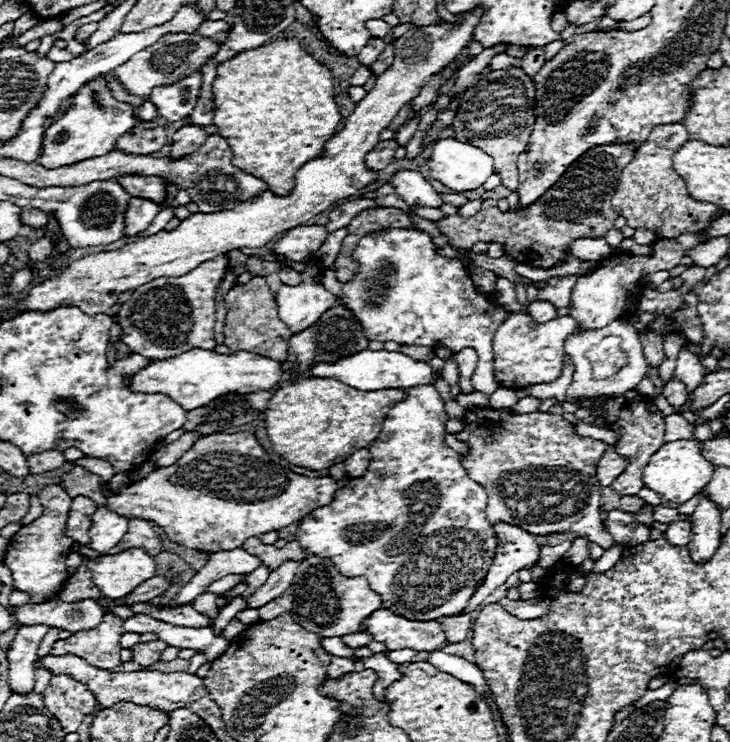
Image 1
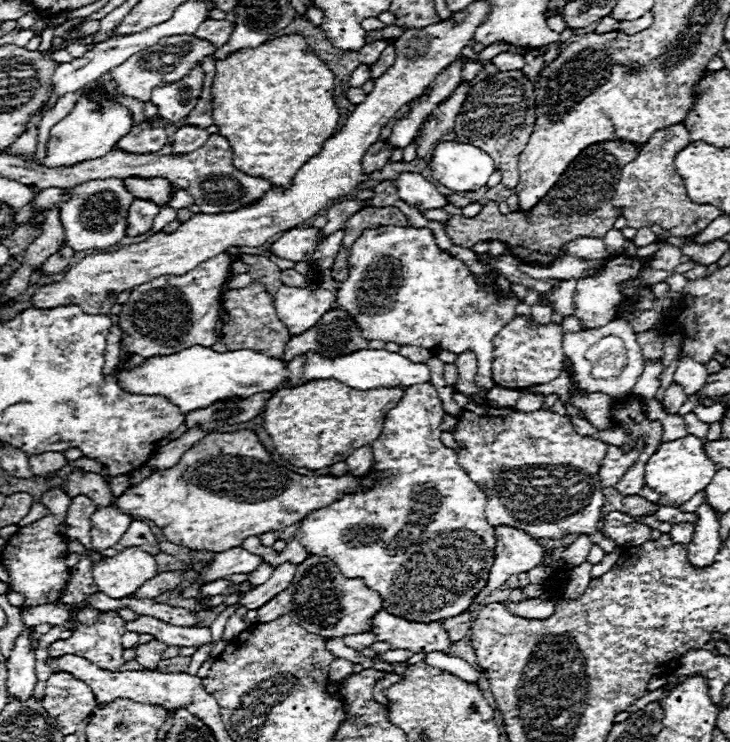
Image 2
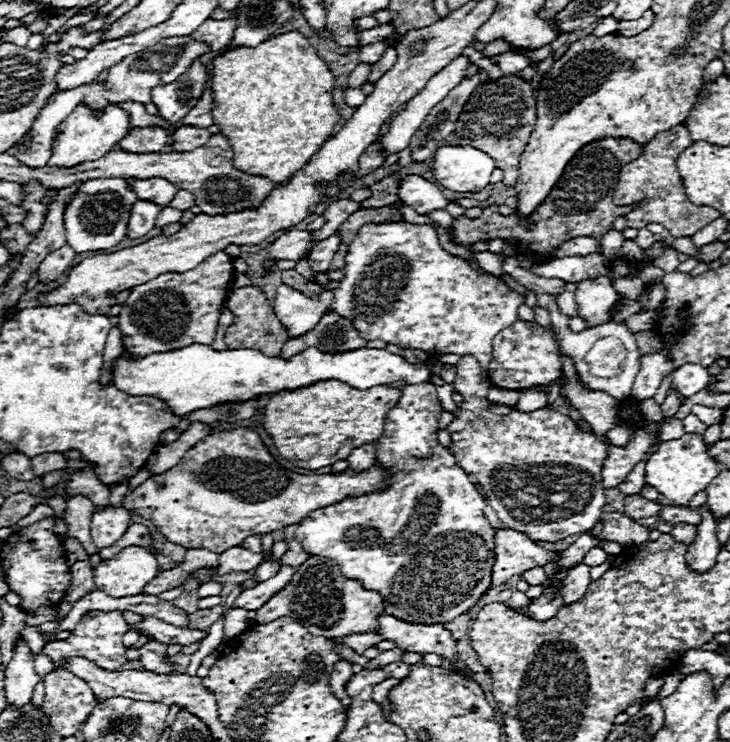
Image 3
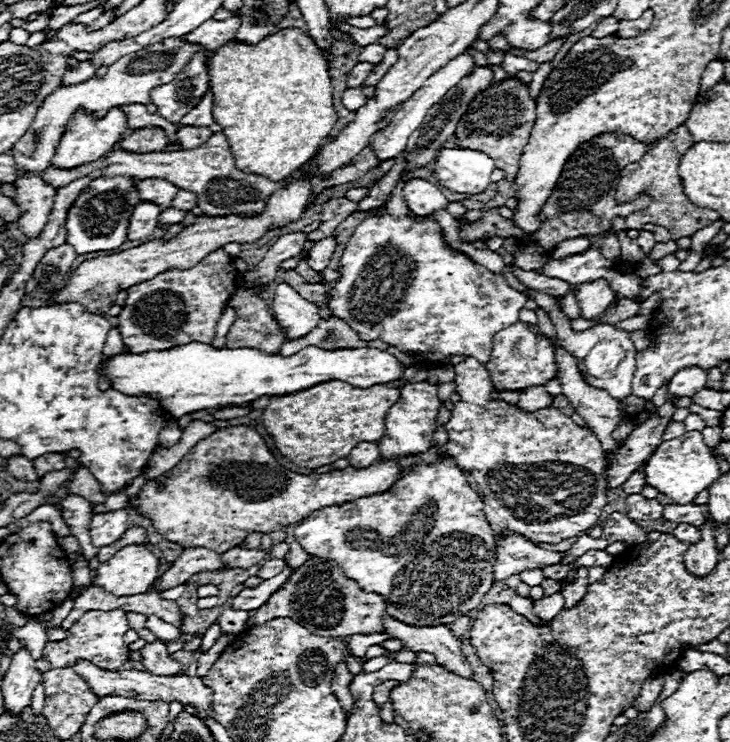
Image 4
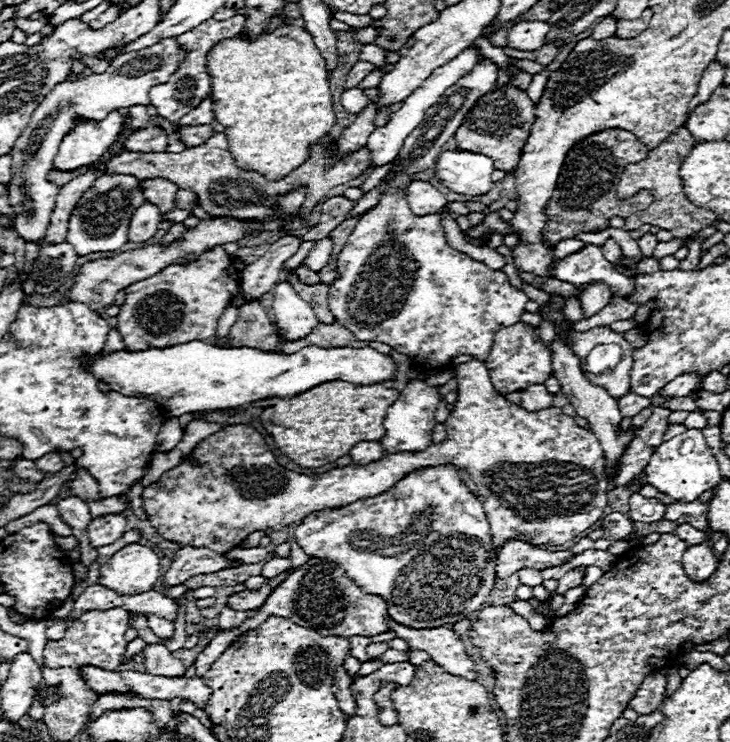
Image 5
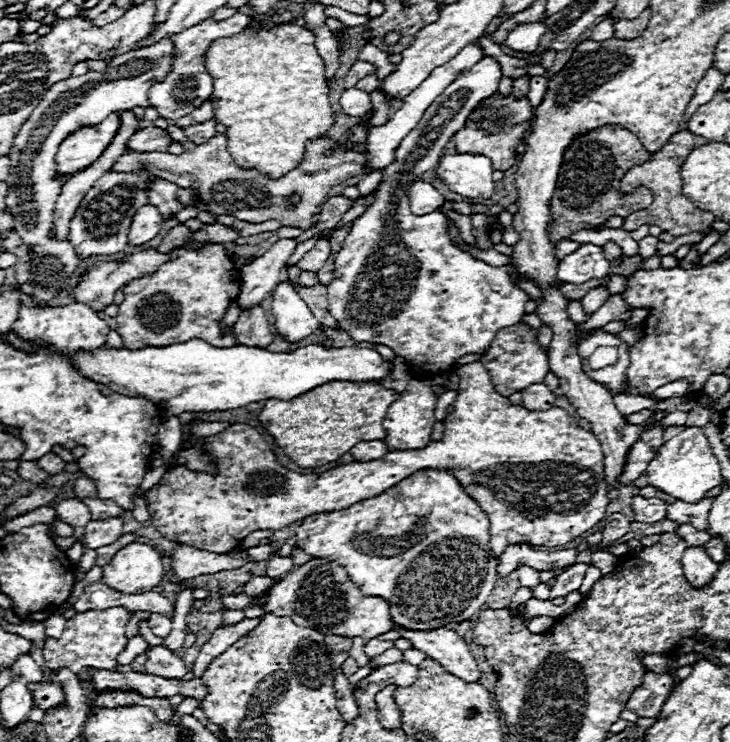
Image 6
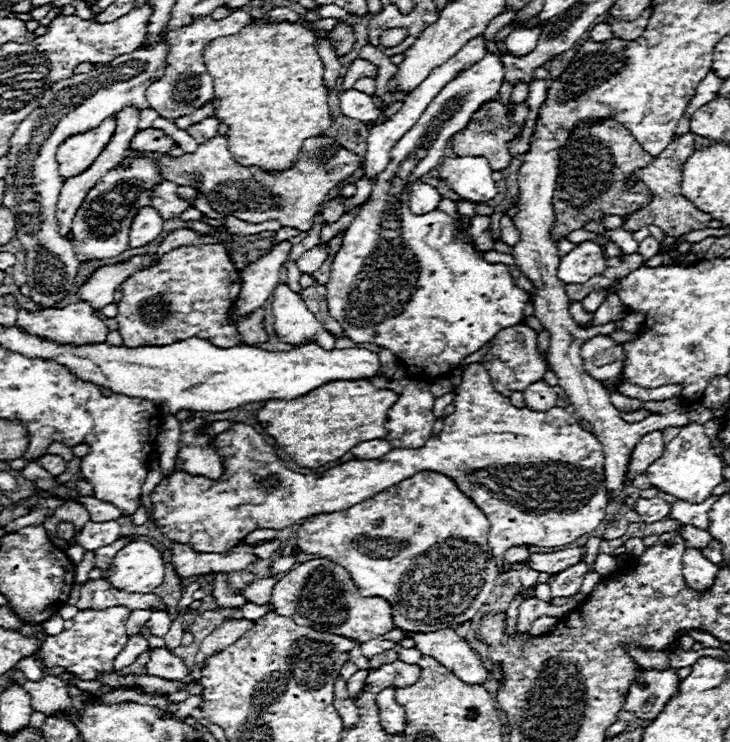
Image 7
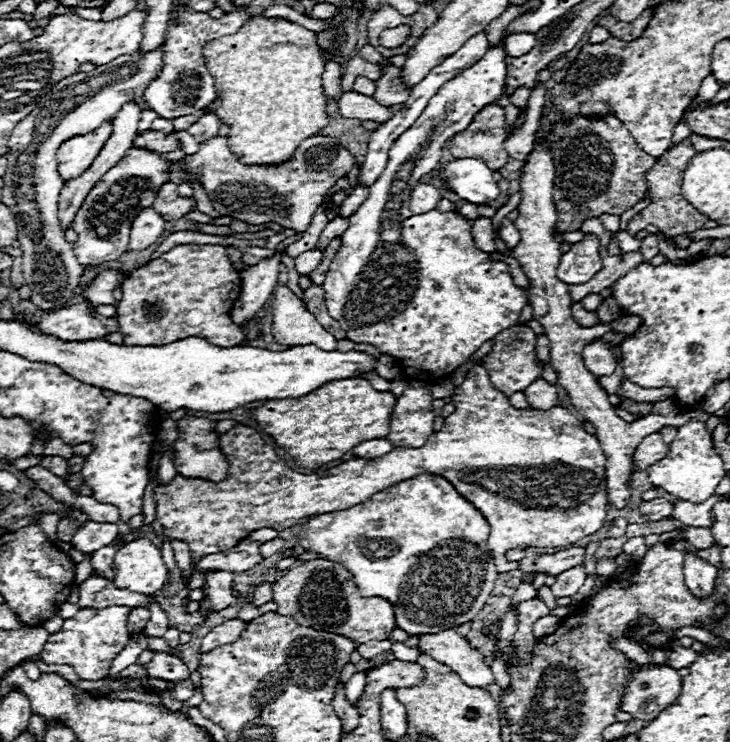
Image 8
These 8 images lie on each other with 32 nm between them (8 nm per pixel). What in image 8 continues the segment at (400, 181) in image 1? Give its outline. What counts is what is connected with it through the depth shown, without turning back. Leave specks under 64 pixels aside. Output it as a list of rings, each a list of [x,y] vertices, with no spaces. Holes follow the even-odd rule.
[[[418,184],[410,194],[410,210],[412,212],[430,212],[442,200],[438,188],[430,184]]]

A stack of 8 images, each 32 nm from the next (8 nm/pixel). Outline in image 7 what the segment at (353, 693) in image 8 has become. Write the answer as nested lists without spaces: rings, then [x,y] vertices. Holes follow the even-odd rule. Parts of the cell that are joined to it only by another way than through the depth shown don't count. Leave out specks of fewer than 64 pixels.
[[[358,670],[350,680],[348,680],[348,690],[350,690],[350,698],[356,700],[358,698],[358,692],[362,690],[362,680],[366,680],[368,676],[368,670]]]

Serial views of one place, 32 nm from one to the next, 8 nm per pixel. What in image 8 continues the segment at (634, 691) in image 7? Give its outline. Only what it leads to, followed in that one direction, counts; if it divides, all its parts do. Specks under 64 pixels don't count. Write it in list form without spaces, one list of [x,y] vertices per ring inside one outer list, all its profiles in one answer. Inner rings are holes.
[[[630,662],[630,678],[628,678],[628,684],[622,694],[620,710],[632,714],[634,720],[650,722],[662,710],[666,710],[670,704],[674,704],[674,700],[680,696],[680,690],[682,690],[682,676],[672,666],[660,666],[660,664],[640,666],[636,662]]]

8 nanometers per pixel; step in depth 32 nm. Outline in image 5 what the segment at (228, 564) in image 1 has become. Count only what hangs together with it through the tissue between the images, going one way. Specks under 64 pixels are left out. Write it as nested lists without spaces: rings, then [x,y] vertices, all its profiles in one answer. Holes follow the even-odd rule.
[[[264,546],[246,548],[246,550],[234,548],[234,550],[226,552],[226,558],[236,558],[242,564],[254,564],[254,562],[260,562],[260,560],[268,560],[270,558],[270,548],[264,548]]]

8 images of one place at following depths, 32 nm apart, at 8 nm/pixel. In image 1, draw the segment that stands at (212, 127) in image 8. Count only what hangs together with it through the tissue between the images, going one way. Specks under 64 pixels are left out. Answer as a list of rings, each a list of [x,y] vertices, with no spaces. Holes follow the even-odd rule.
[[[192,124],[182,126],[170,138],[172,140],[170,142],[170,146],[172,146],[172,154],[170,156],[172,158],[180,158],[180,156],[186,156],[186,154],[194,152],[194,150],[198,150],[202,146],[202,142],[206,142],[206,138],[208,138],[208,134],[200,126],[192,126]]]

